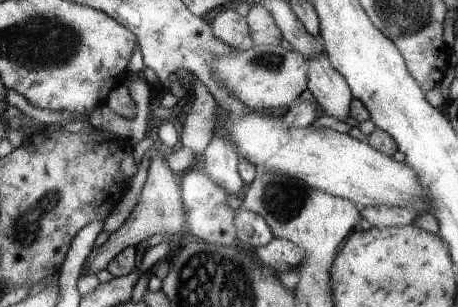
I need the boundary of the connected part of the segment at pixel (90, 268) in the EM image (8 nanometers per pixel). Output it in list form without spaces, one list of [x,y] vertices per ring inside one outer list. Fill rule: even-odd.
[[[153,150],[150,156],[147,180],[142,188],[138,203],[133,208],[129,218],[123,222],[121,228],[109,235],[107,241],[101,246],[95,247],[85,262],[87,274],[97,274],[104,268],[107,269],[109,262],[125,248],[135,247],[149,236],[159,234],[165,238],[177,236],[183,230],[185,224],[185,210],[181,198],[179,177],[173,173],[166,161],[167,154],[162,150]]]

